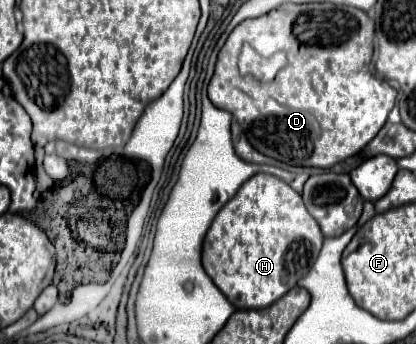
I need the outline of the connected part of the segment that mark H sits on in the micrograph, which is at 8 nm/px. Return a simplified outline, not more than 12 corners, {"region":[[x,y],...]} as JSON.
{"region":[[257,173],[203,239],[207,275],[263,309],[307,275],[323,235],[301,195]]}

